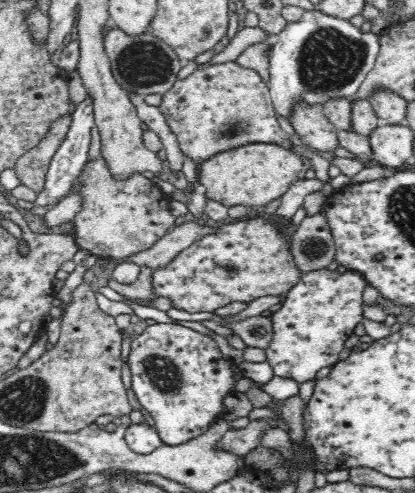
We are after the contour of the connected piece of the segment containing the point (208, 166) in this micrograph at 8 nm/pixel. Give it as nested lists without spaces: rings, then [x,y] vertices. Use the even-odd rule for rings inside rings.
[[[245,143],[245,147],[215,153],[200,162],[198,183],[207,189],[206,197],[231,205],[263,205],[282,196],[303,169],[303,161],[294,150],[276,143]]]

